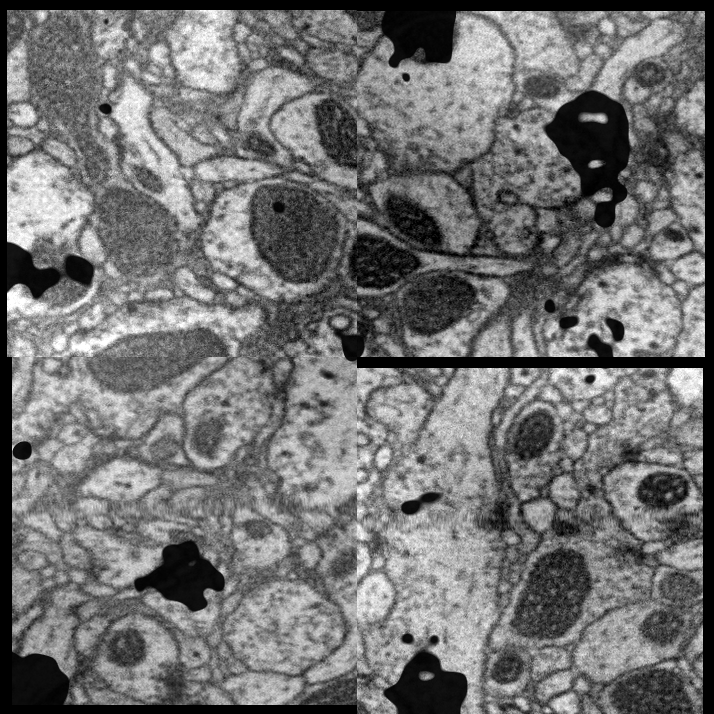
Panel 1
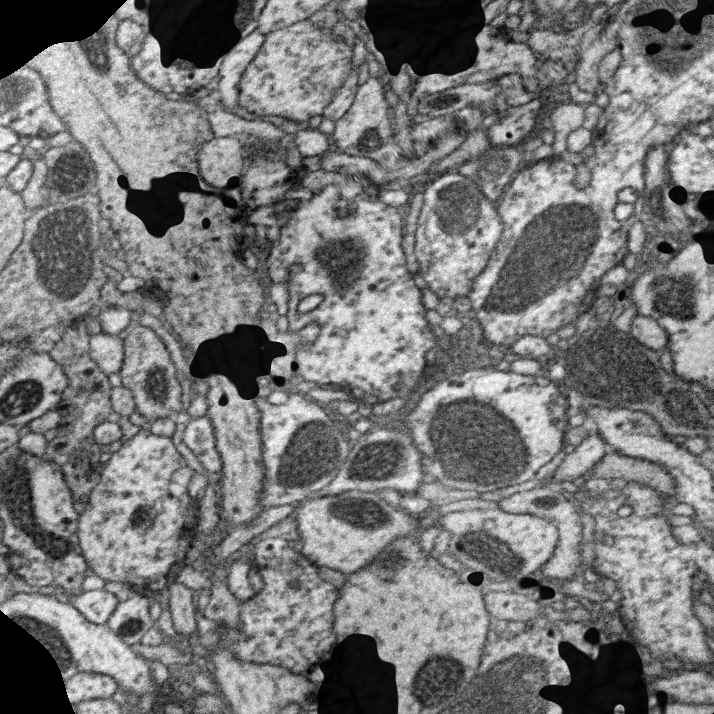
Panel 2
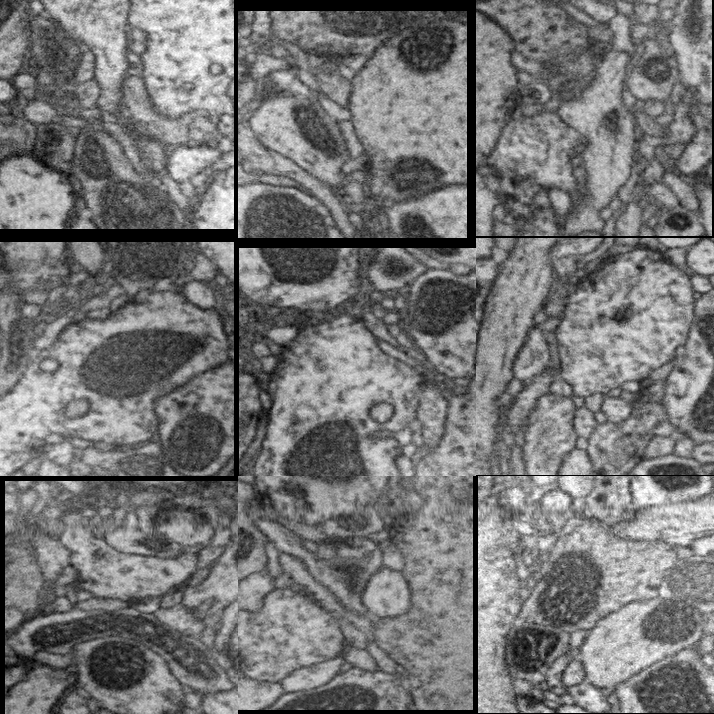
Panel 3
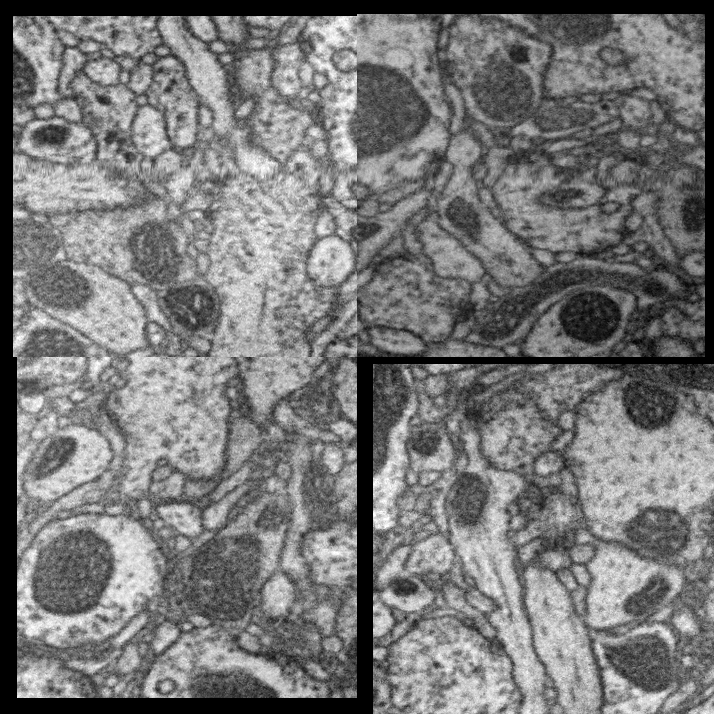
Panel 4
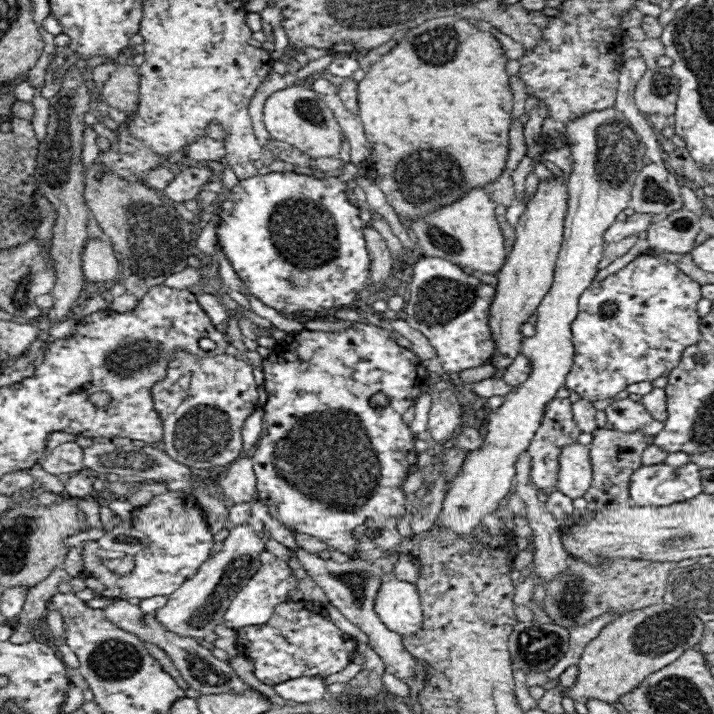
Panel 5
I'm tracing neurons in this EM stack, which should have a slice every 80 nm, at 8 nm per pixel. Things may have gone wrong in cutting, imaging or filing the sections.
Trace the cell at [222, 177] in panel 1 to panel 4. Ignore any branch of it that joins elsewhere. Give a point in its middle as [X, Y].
[186, 517]

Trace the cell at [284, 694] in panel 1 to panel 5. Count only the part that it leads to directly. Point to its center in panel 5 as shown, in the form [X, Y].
[224, 710]

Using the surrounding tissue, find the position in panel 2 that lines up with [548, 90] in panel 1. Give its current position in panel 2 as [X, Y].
[310, 695]

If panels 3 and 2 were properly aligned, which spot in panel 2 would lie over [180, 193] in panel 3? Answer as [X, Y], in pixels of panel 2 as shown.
[582, 413]

